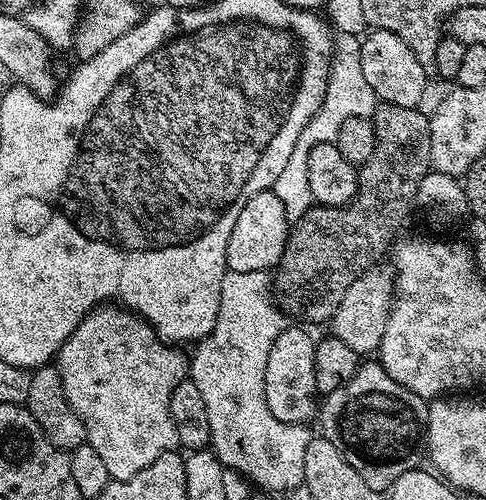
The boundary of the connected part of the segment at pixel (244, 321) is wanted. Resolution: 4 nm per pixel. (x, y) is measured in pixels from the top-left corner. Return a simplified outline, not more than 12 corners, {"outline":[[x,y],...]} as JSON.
{"outline":[[227,272],[189,379],[209,413],[268,413],[289,321],[273,277]]}

